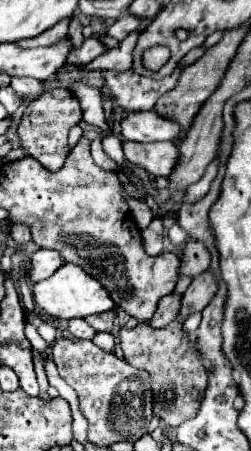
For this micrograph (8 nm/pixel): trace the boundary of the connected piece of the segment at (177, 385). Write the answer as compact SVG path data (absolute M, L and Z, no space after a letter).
M172 321L164 329L152 329L148 325L136 325L132 329L120 327L120 345L124 359L152 375L154 413L168 427L178 427L182 421L192 419L198 411L198 403L204 395L208 373L200 361L198 349L188 345L188 337L182 331L182 321Z

